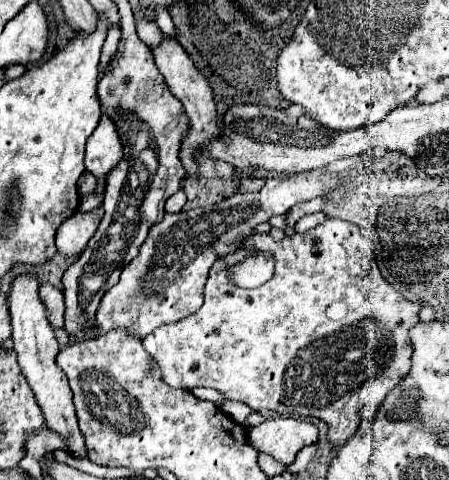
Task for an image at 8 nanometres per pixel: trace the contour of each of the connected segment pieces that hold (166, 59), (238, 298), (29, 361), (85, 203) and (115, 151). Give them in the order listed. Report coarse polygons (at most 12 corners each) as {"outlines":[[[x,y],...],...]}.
{"outlines":[[[180,42],[148,46],[188,116],[182,164],[218,136],[212,88]],[[328,218],[216,260],[144,350],[174,388],[342,446],[410,368],[418,304]],[[34,272],[10,288],[12,340],[46,428],[88,458]],[[96,192],[81,196],[78,211],[89,212],[103,202]],[[102,116],[86,142],[86,170],[98,178],[120,162],[122,144]]]}

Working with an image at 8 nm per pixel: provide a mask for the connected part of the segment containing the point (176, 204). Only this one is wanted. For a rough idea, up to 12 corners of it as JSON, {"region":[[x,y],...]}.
{"region":[[178,190],[166,200],[166,212],[180,212],[186,196]]}

